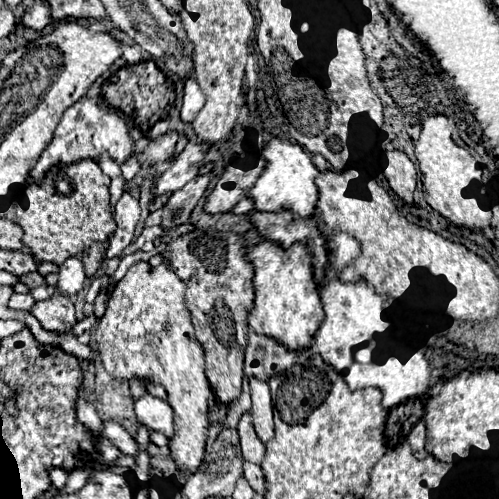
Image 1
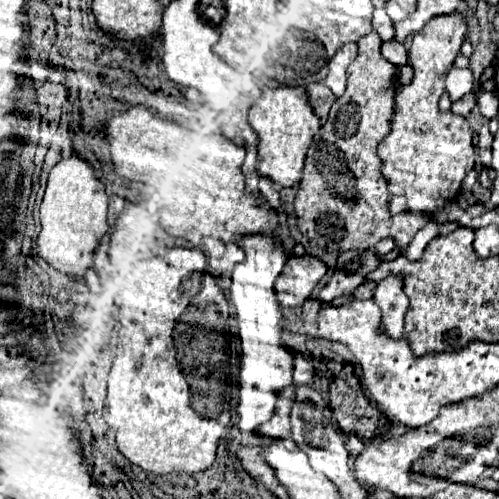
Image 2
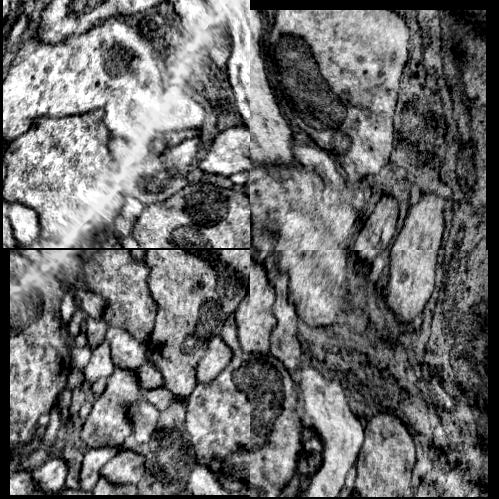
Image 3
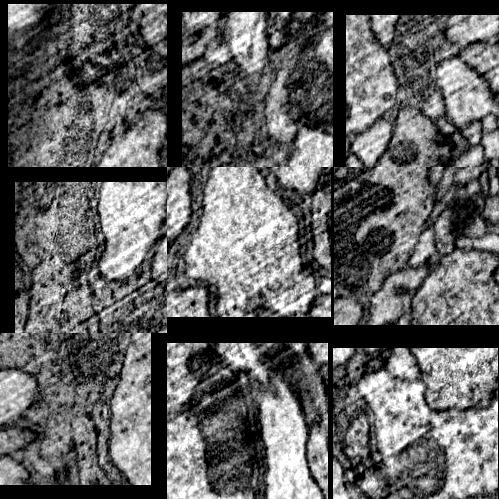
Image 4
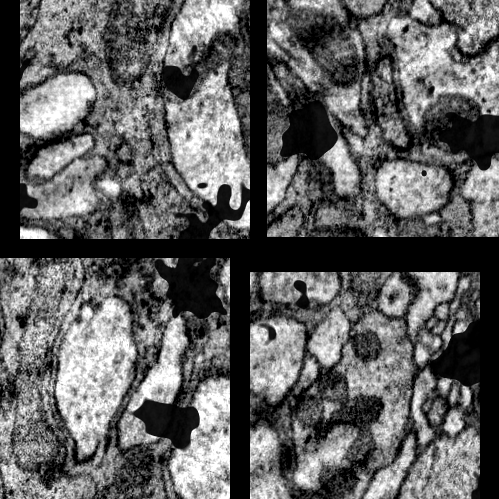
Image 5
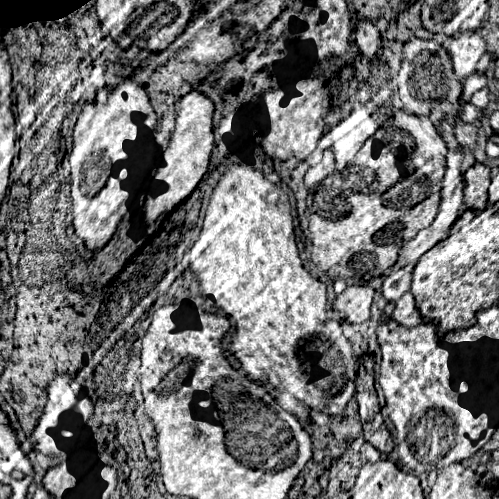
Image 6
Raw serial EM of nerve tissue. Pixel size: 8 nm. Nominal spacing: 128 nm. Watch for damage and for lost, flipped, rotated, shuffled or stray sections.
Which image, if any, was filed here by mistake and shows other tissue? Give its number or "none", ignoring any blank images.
none

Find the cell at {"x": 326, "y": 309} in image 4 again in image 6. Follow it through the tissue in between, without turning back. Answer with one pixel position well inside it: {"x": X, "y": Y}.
{"x": 355, "y": 303}

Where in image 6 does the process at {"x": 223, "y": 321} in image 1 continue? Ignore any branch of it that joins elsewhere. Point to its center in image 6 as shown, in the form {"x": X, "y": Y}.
{"x": 366, "y": 214}

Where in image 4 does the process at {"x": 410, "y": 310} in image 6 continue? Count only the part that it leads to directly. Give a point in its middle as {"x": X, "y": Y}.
{"x": 401, "y": 363}

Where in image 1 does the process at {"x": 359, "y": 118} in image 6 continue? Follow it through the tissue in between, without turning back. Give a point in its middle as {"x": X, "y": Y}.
{"x": 263, "y": 423}

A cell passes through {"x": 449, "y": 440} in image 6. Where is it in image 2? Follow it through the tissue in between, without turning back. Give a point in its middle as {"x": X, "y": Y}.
{"x": 414, "y": 389}

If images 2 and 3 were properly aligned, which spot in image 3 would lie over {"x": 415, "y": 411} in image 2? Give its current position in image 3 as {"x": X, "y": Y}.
{"x": 111, "y": 43}

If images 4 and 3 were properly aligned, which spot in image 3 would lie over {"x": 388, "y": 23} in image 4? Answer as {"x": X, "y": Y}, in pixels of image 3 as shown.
{"x": 192, "y": 467}

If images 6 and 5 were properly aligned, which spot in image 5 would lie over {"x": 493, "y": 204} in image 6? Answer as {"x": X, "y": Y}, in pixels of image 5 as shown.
{"x": 459, "y": 419}

